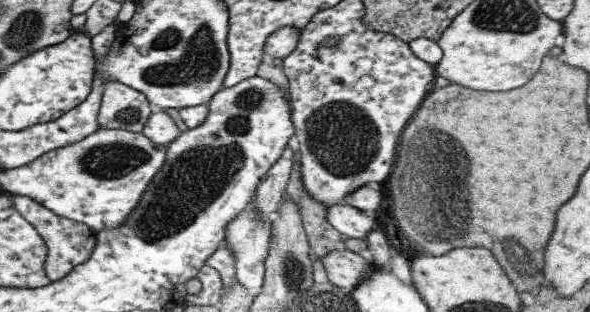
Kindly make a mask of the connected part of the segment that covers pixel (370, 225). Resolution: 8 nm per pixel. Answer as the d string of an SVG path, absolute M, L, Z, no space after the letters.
M343 202L340 205L332 205L330 209L327 209L326 219L340 233L348 238L356 239L366 239L366 235L372 229L378 227L376 224L380 223L378 218L370 218L360 209Z

